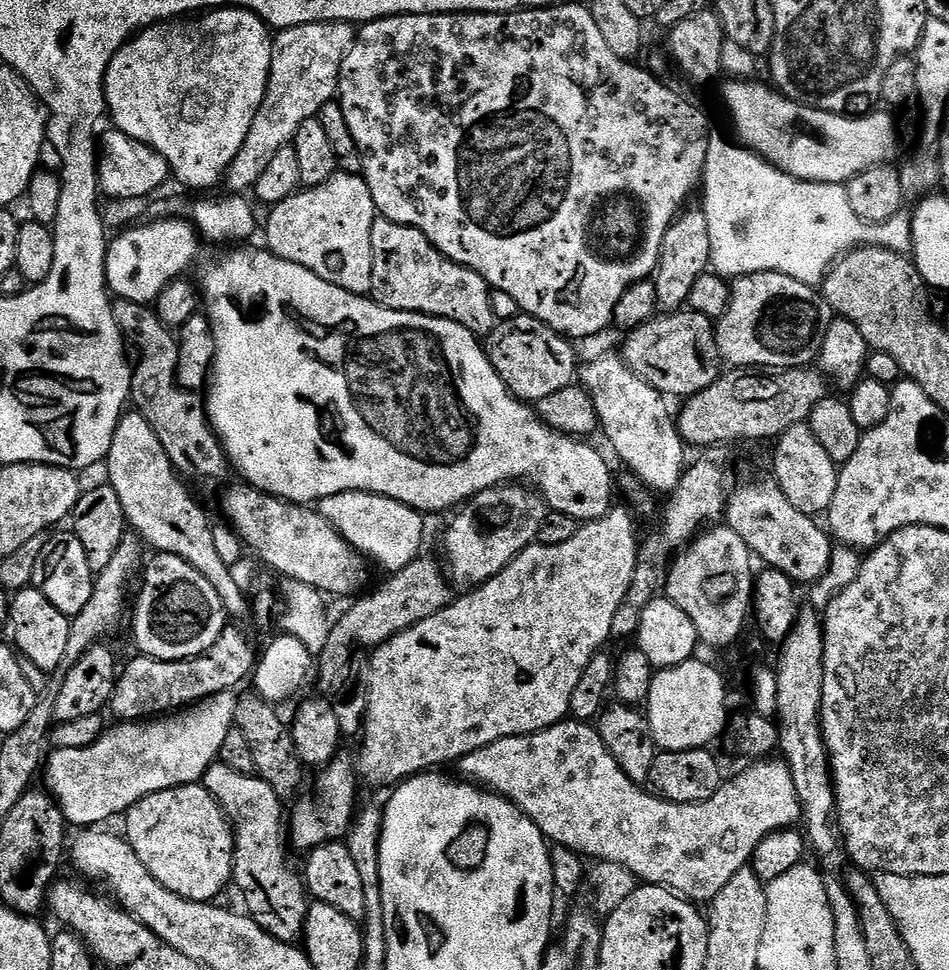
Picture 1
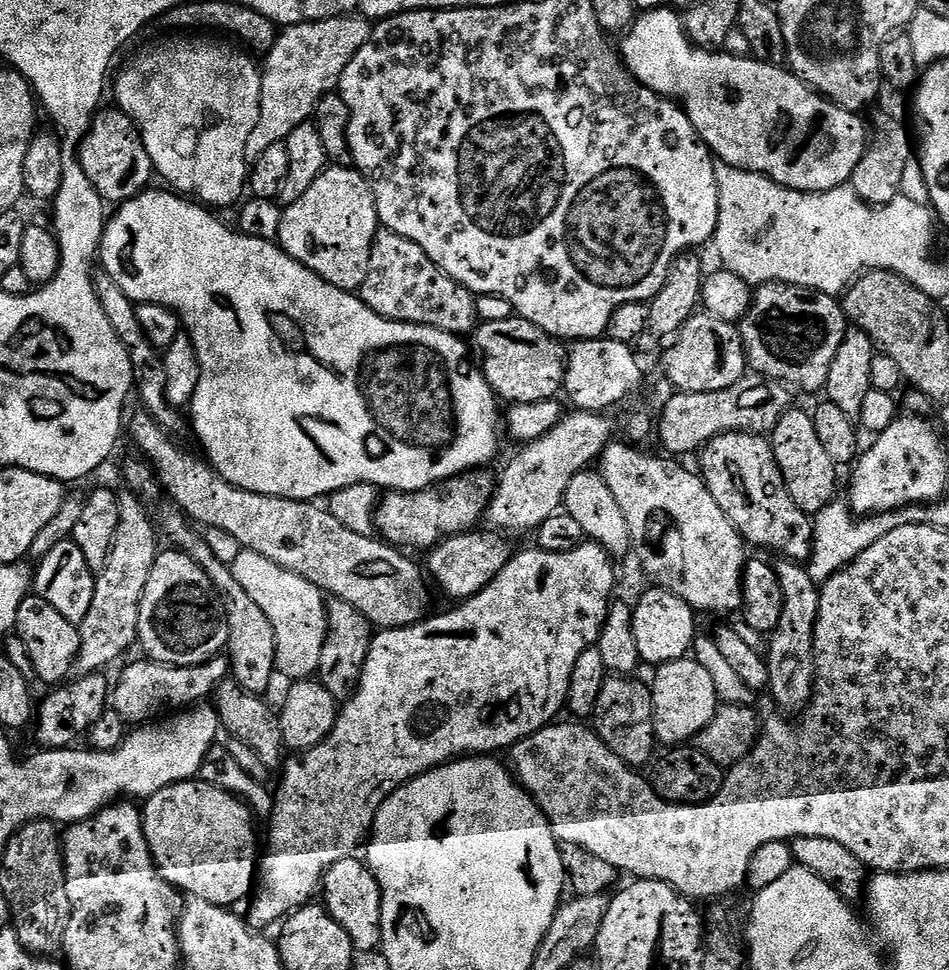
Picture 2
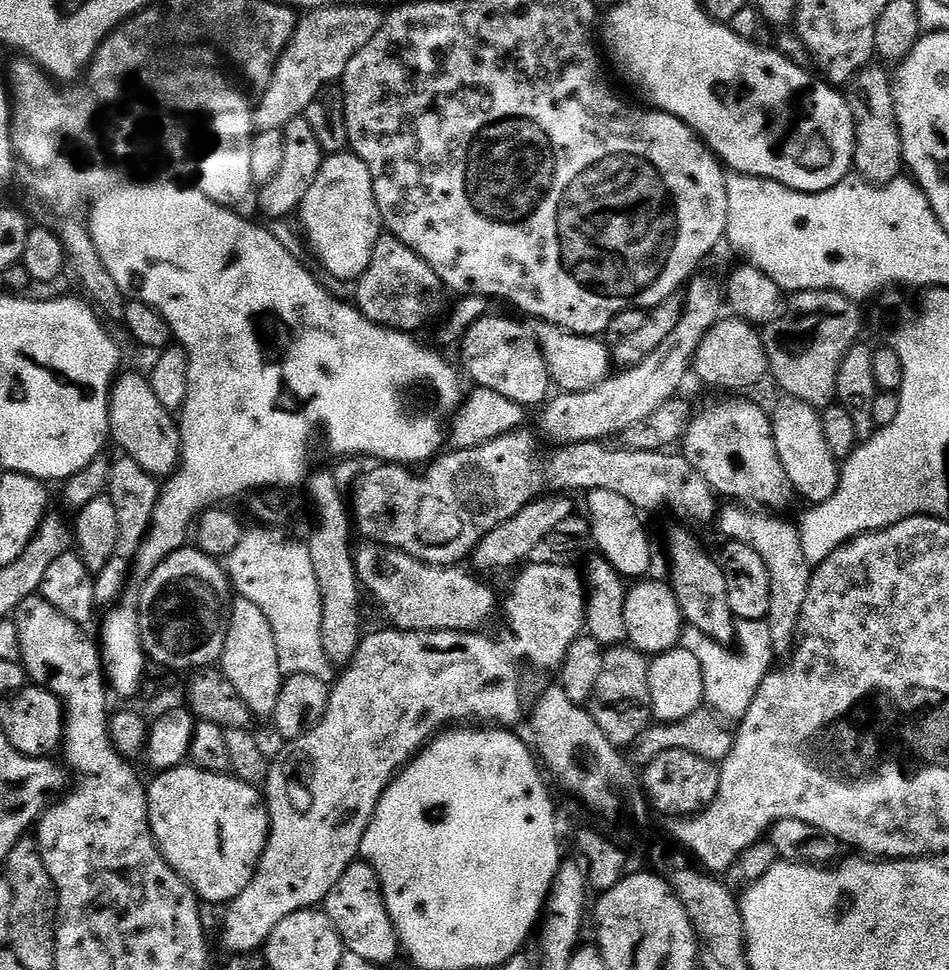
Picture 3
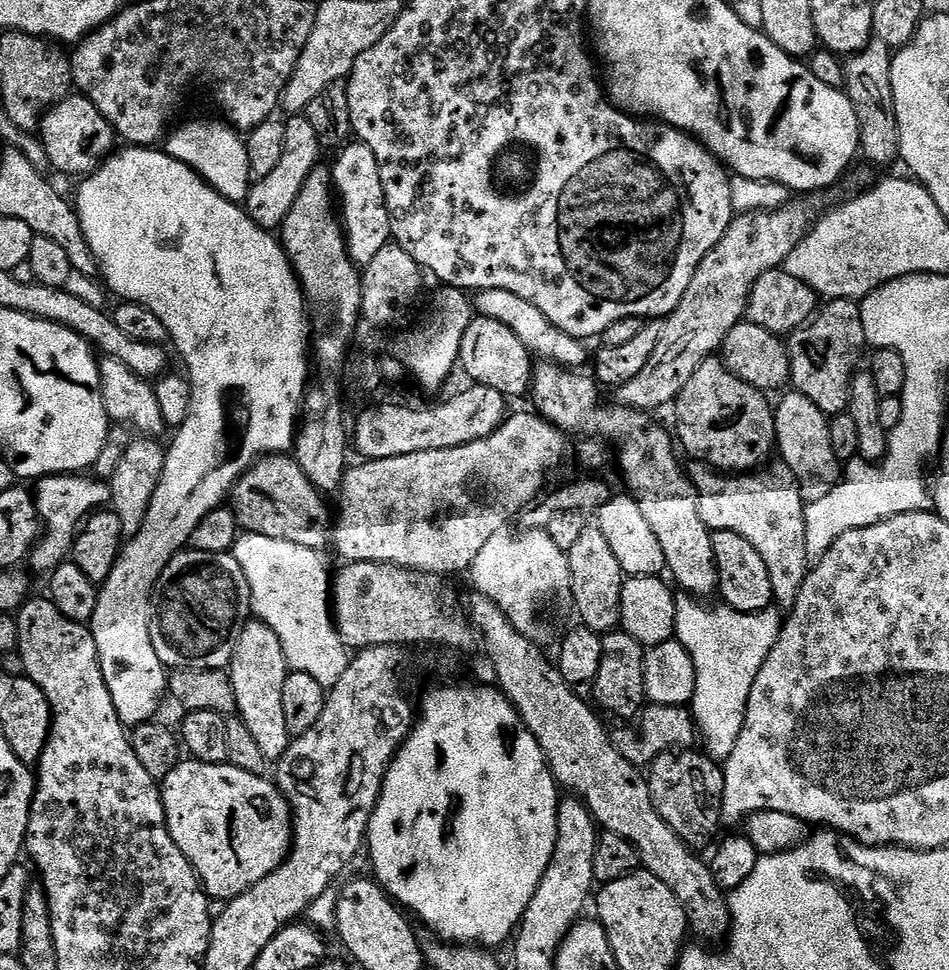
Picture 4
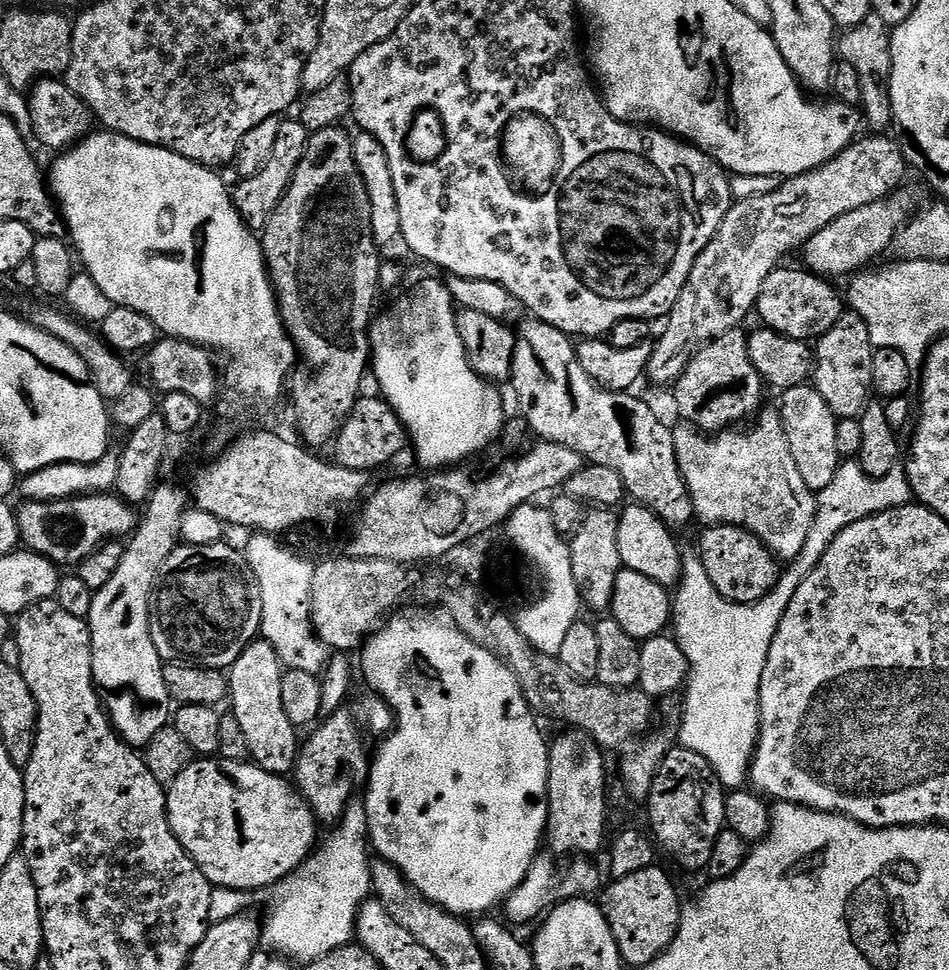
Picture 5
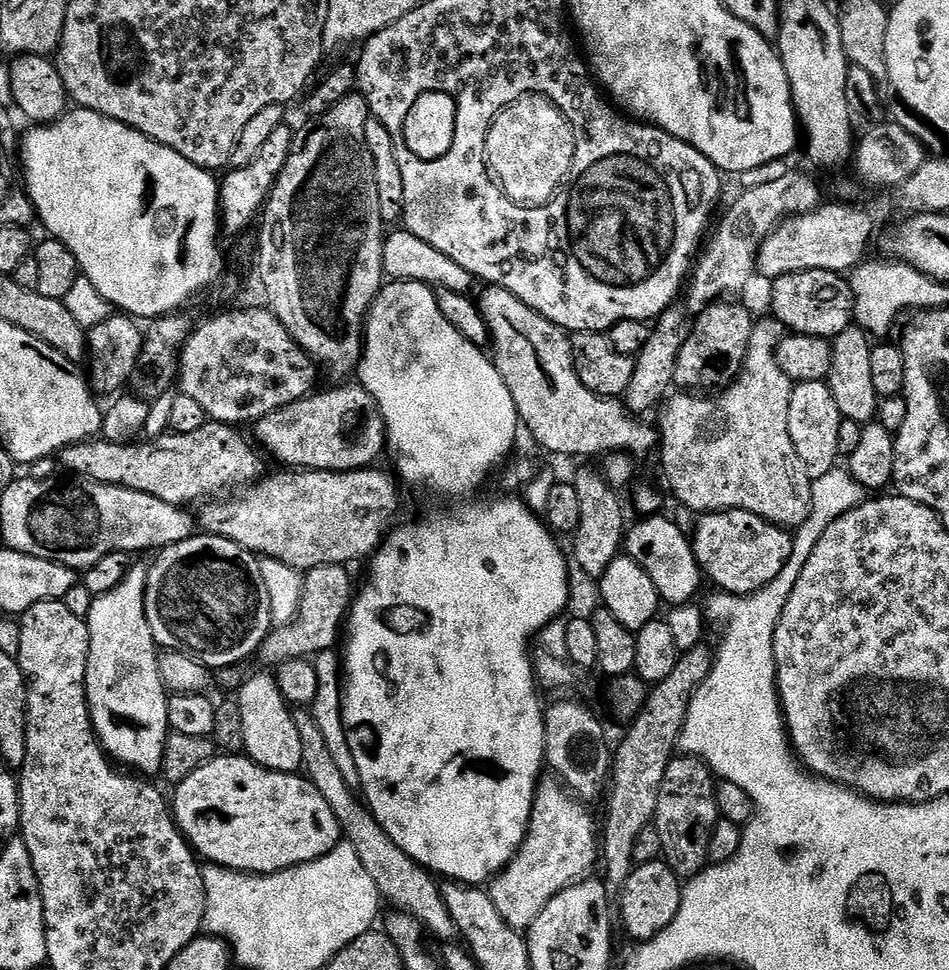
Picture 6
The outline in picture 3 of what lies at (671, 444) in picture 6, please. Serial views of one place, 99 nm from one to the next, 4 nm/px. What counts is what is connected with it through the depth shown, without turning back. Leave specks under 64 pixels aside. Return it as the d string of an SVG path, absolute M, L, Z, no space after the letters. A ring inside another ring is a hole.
M728 502L719 509L718 525L724 538L750 546L750 550L755 550L762 557L762 562L766 562L766 570L770 570L770 610L767 619L770 642L773 653L784 658L797 643L802 606L806 603L806 590L810 590L814 568L809 553L802 550L799 527L780 516L783 515L749 510L735 502Z

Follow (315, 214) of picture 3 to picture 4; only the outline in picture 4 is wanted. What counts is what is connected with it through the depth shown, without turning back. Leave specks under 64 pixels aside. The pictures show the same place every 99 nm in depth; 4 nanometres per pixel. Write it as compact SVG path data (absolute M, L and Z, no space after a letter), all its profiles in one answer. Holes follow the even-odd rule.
M349 142L335 153L336 165L331 165L332 187L338 197L338 215L344 225L344 239L348 242L348 253L358 266L369 264L392 240L390 214L386 206L386 194L382 190L382 174L378 174L378 158L374 158L374 150L359 142Z

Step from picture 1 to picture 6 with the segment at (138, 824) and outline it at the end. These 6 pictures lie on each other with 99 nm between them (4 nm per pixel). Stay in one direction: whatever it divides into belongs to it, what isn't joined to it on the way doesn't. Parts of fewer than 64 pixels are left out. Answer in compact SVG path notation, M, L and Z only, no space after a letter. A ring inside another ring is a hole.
M244 754L213 756L210 762L175 785L174 792L176 797L171 797L170 811L177 828L192 845L197 857L219 868L268 876L271 872L281 872L322 858L330 854L330 850L334 850L342 840L340 823L334 810L330 810L330 802L318 794L307 775L263 768Z

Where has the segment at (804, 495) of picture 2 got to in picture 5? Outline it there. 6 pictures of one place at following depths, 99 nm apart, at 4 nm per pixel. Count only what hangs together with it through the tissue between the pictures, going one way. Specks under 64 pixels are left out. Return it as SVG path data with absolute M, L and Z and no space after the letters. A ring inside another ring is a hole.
M799 384L793 388L783 389L784 396L778 403L778 411L784 423L786 442L790 442L790 454L794 454L794 462L798 462L798 474L810 486L810 490L819 493L834 482L834 474L842 463L837 449L836 422L837 417L826 406L826 398L818 394L815 386Z

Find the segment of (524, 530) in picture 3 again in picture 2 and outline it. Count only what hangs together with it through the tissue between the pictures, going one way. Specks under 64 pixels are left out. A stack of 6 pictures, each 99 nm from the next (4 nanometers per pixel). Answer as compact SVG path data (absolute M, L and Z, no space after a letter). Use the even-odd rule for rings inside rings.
M473 530L460 532L456 536L445 536L427 553L427 575L431 579L432 576L436 579L437 586L452 599L452 602L463 602L478 594L512 561L514 547L512 548L511 542L508 541L511 539L505 538L496 530L480 531Z

